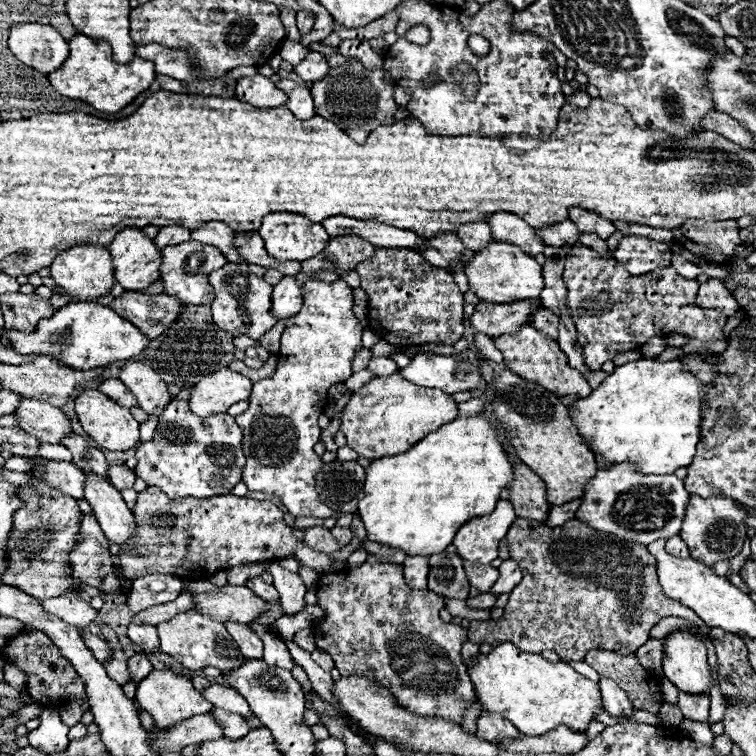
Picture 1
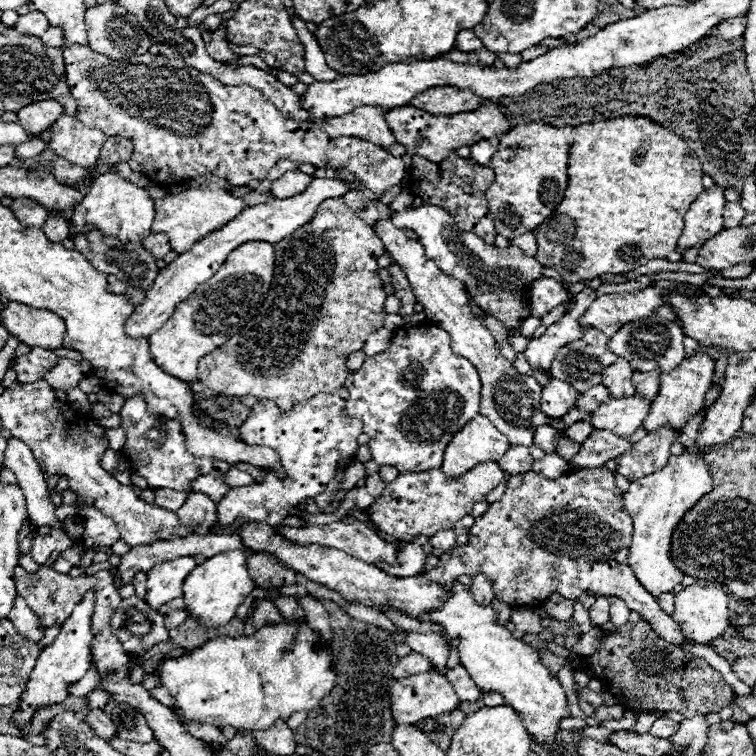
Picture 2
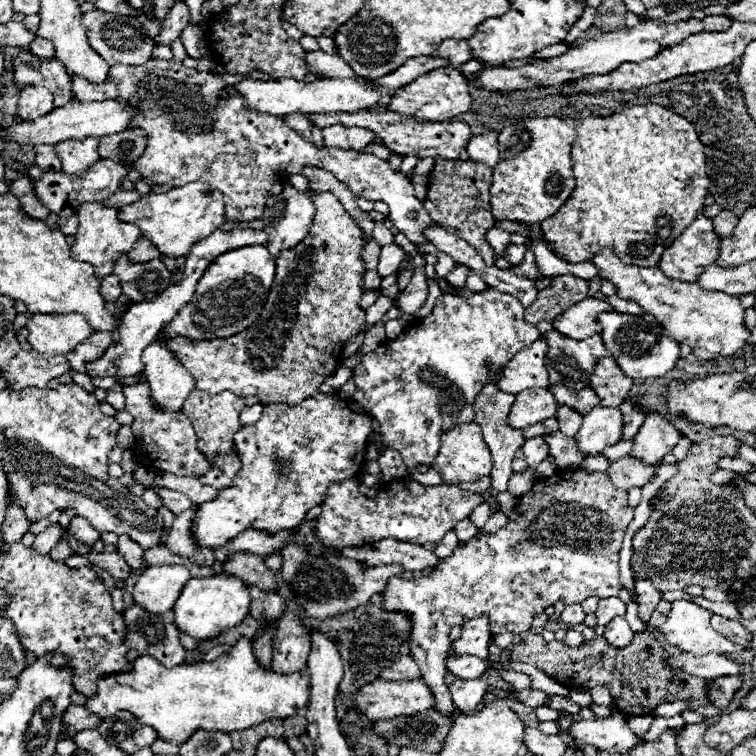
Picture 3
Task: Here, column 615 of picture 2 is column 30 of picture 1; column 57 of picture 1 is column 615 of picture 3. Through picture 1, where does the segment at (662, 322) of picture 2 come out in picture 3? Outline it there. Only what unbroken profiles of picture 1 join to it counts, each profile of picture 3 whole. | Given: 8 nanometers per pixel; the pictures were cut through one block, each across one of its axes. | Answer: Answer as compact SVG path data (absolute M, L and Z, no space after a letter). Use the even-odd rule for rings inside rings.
M602 312L598 320L602 324L602 332L600 332L602 340L626 376L634 380L660 378L676 366L680 358L680 344L668 338L662 326L650 314L630 316L630 314L618 314L618 312Z

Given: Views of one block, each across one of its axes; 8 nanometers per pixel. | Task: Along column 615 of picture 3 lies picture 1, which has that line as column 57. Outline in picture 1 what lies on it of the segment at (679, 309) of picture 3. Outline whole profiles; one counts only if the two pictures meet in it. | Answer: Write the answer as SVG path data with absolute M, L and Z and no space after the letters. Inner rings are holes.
M76 244L64 252L60 252L52 266L50 266L50 276L54 282L70 296L76 300L96 300L100 296L106 296L112 286L114 286L114 266L112 266L112 256L106 246L100 244Z

